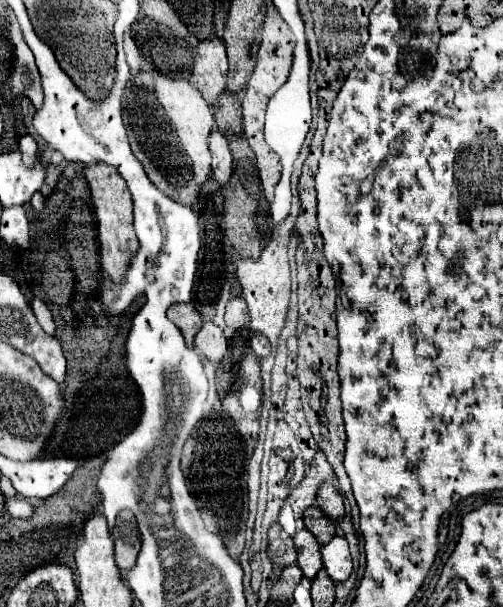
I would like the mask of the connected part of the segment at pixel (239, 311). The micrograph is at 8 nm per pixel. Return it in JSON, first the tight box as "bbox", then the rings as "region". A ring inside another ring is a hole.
{"bbox":[224,298,248,330],"region":[[[232,298],[232,300],[228,302],[224,320],[226,320],[226,324],[228,324],[232,330],[238,330],[238,328],[242,328],[244,324],[248,324],[248,310],[246,310],[244,298]]]}

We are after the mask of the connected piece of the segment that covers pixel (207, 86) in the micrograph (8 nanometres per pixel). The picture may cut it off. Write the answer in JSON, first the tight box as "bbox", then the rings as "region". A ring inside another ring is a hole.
{"bbox":[190,38,228,104],"region":[[[222,38],[202,40],[190,72],[190,82],[200,90],[208,104],[214,104],[226,90],[226,72],[228,60]]]}

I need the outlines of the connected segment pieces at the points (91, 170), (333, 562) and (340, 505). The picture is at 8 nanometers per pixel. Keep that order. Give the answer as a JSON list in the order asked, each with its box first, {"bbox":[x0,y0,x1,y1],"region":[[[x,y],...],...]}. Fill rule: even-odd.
[{"bbox":[84,162,138,282],"region":[[[96,162],[92,166],[86,166],[84,178],[88,182],[92,202],[94,202],[94,216],[96,216],[96,228],[98,228],[102,268],[114,282],[120,282],[126,268],[128,268],[128,260],[138,252],[138,240],[136,240],[134,226],[132,226],[130,190],[128,190],[124,178],[112,166],[108,166],[104,162]]]},{"bbox":[322,534,352,582],"region":[[[342,534],[334,536],[328,544],[322,546],[322,560],[324,560],[326,572],[334,582],[348,580],[352,572],[352,558],[350,558],[348,542]]]},{"bbox":[316,482,344,520],"region":[[[322,482],[320,490],[316,492],[316,504],[328,514],[332,520],[338,520],[344,516],[344,500],[334,484]]]}]

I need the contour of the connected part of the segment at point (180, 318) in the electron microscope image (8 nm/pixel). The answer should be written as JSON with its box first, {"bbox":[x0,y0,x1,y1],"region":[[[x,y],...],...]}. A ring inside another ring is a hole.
{"bbox":[168,304,202,348],"region":[[[172,304],[168,308],[168,318],[180,328],[186,346],[192,348],[194,346],[194,336],[202,326],[202,318],[196,312],[196,308],[192,304]]]}

